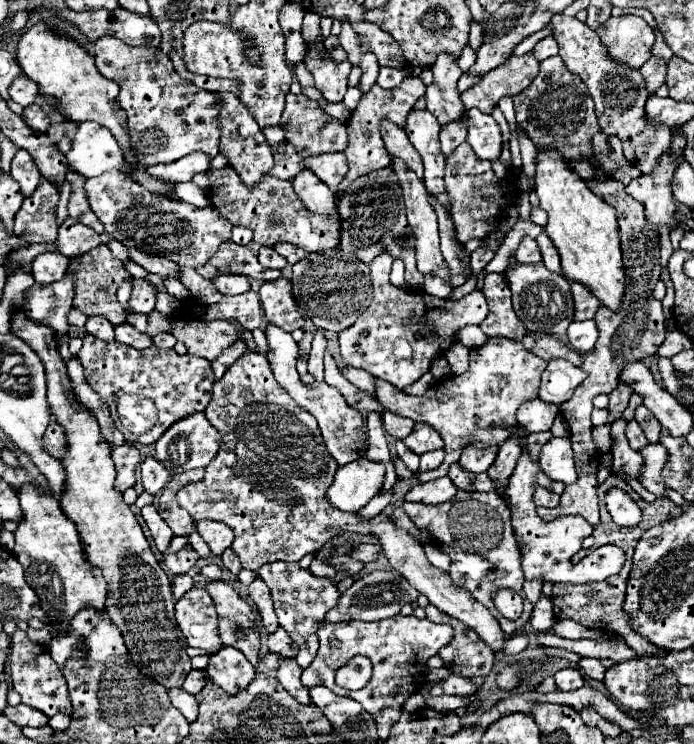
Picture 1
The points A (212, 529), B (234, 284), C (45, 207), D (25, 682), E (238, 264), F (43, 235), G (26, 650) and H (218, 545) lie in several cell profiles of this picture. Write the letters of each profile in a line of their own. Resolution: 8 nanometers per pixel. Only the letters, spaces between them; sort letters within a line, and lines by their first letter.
A H
B
C F
D G
E

